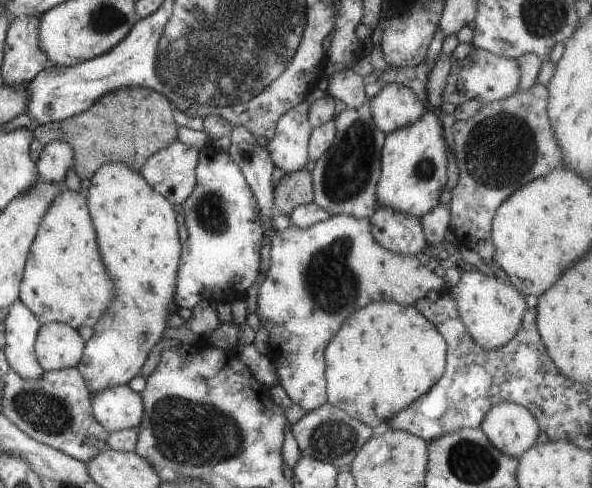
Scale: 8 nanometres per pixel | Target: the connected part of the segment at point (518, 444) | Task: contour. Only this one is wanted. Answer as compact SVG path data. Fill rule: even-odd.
M513 402L491 407L479 428L498 451L515 458L536 444L540 430L535 415Z

